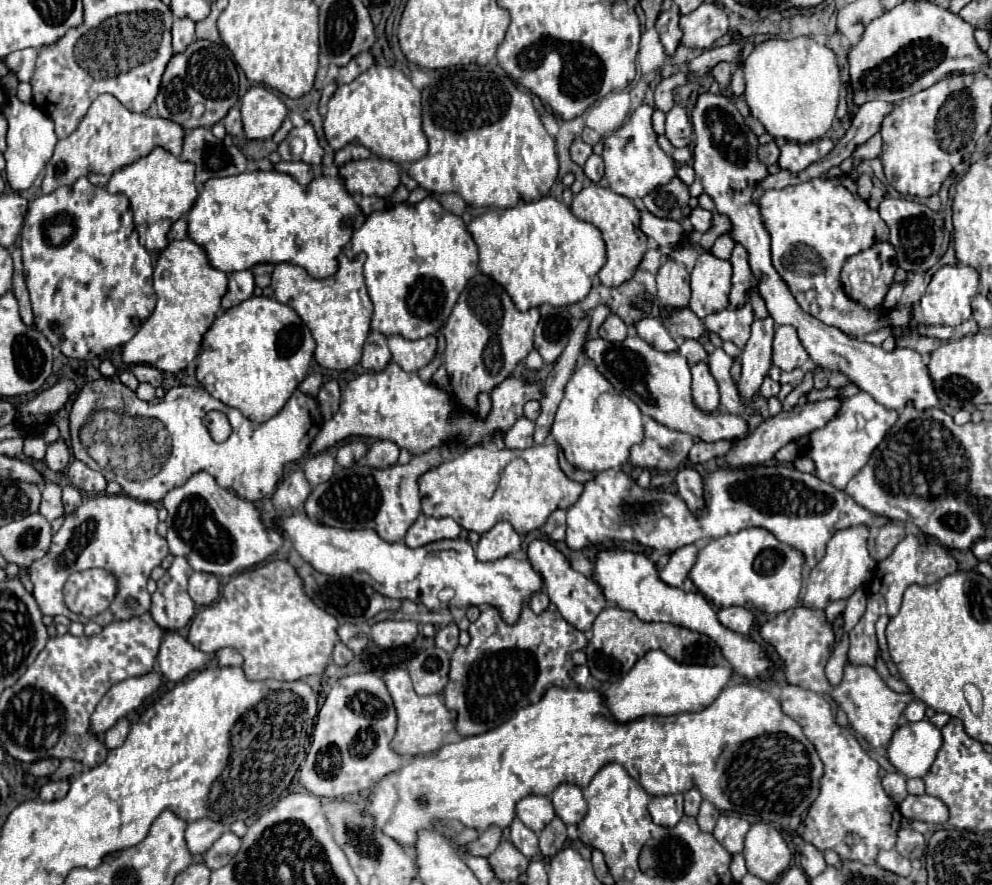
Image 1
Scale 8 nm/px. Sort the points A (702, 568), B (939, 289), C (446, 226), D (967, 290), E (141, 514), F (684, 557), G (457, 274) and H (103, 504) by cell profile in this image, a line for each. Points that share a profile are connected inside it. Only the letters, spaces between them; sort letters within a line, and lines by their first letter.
A
B D
C G
E H
F

